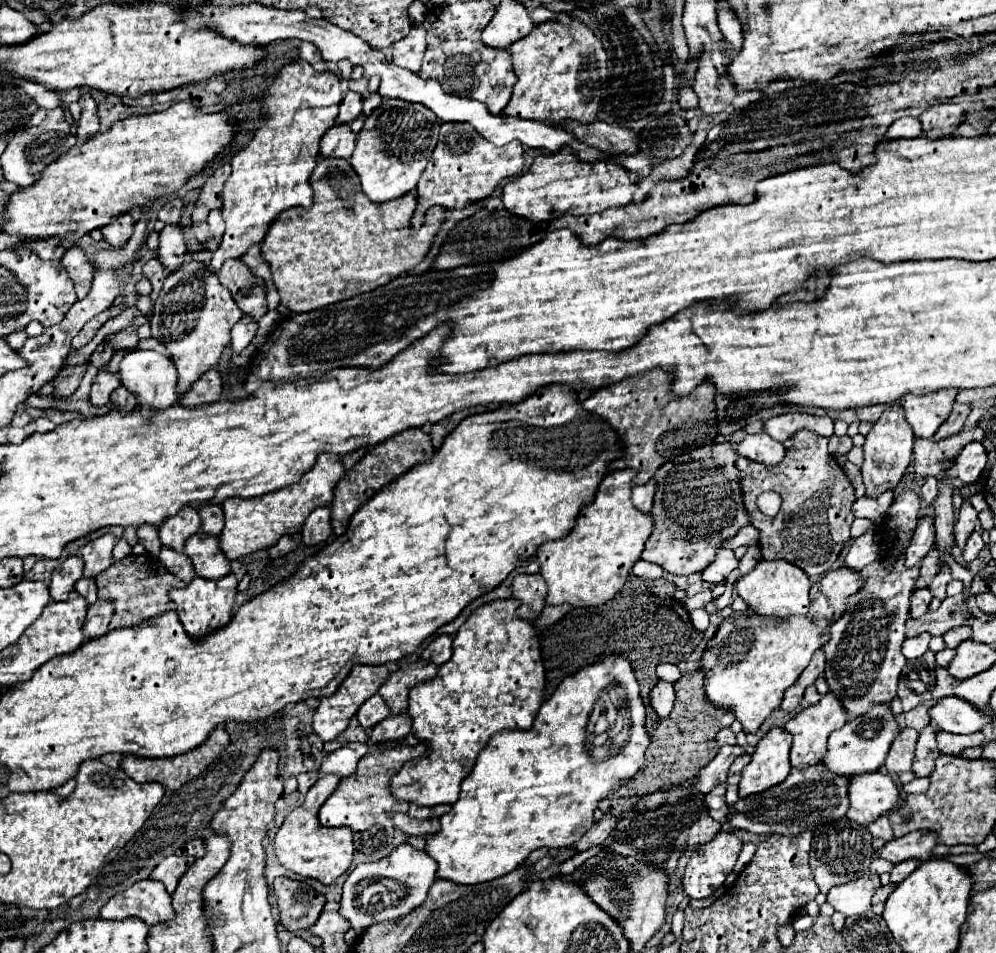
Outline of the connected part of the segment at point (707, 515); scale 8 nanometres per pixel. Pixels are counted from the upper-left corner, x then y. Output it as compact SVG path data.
M710 443L694 451L694 461L670 461L656 471L654 479L658 481L658 493L652 507L654 531L646 541L642 553L644 561L656 563L666 573L674 575L704 571L704 567L716 557L720 545L748 525L738 469L734 465L736 457L738 455L730 443Z

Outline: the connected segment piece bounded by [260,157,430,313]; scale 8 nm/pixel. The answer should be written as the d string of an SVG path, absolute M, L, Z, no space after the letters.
M334 157L318 161L318 167L310 177L310 185L314 191L314 205L308 211L290 209L284 213L272 223L266 239L260 243L262 257L272 269L272 279L282 297L282 305L294 313L322 309L326 305L382 287L384 283L390 283L392 279L412 271L424 261L430 241L424 229L410 227L410 219L416 209L416 197L412 193L400 199L374 203L364 195L360 179L350 163Z

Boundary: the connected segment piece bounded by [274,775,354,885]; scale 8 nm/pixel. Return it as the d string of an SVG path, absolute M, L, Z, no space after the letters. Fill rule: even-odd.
M324 775L324 779L318 779L316 785L308 791L304 803L284 819L274 839L276 857L286 869L298 875L310 877L310 879L318 879L324 885L332 885L342 873L346 873L346 869L352 865L352 859L354 859L352 829L350 827L324 827L318 821L320 805L336 789L340 779L342 775Z

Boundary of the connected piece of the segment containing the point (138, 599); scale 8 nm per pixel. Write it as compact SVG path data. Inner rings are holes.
M128 555L120 563L114 563L108 571L96 577L98 585L98 599L110 599L114 603L114 615L110 621L110 629L122 629L122 627L136 627L148 619L154 619L156 615L162 615L166 611L174 611L176 605L170 601L168 591L186 587L184 581L174 577L166 571L166 567L154 557L154 555Z

